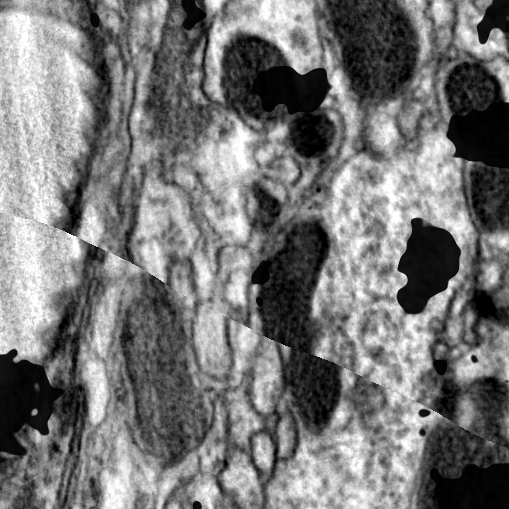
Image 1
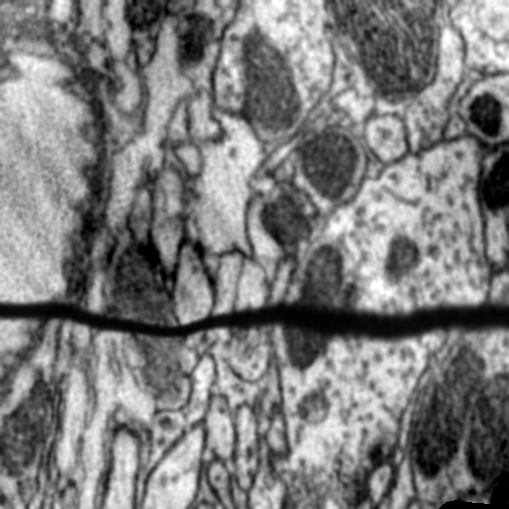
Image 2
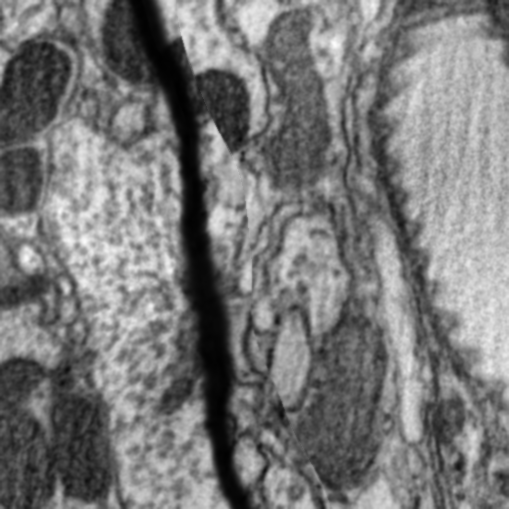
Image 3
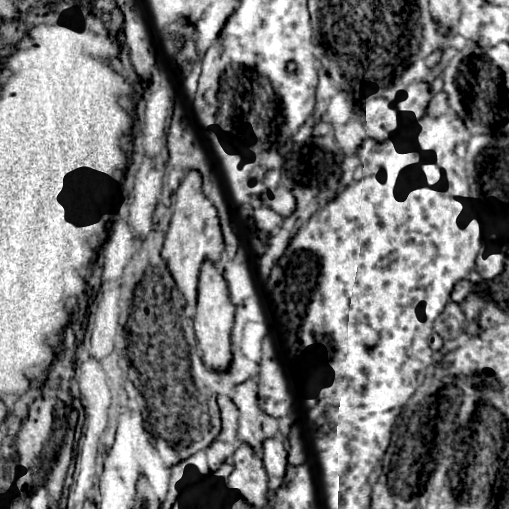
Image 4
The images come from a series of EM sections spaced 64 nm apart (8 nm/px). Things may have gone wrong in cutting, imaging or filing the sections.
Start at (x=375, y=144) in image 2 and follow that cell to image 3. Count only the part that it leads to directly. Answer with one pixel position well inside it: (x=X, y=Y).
(x=127, y=125)

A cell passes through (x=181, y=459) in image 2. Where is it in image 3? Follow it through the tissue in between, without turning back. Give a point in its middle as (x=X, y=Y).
(x=285, y=494)

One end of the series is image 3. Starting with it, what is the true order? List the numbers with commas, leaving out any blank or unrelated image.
3, 1, 4, 2

